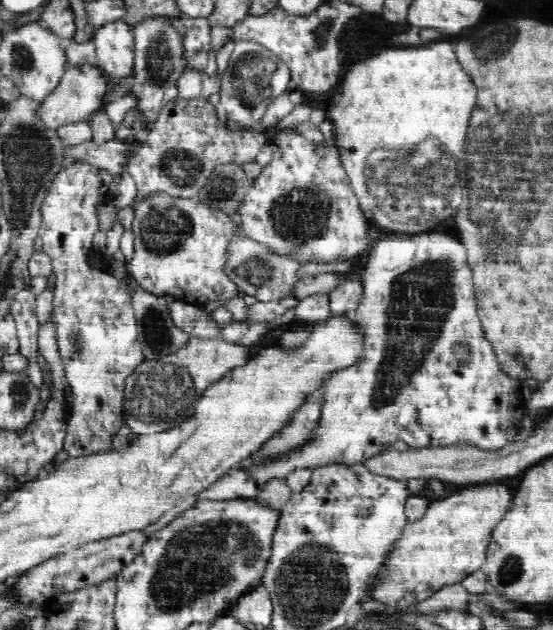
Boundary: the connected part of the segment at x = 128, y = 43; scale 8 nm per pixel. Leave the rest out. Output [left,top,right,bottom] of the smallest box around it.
[92,18,135,79]

